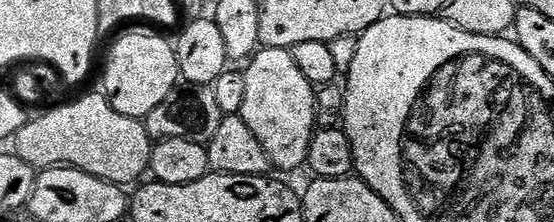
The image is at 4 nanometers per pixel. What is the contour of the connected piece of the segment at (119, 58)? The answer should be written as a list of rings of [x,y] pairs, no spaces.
[[[125,33],[109,49],[109,58],[105,61],[105,89],[104,96],[108,97],[111,107],[119,111],[119,115],[144,119],[171,95],[171,91],[179,84],[177,71],[177,50],[174,42],[157,33]]]

